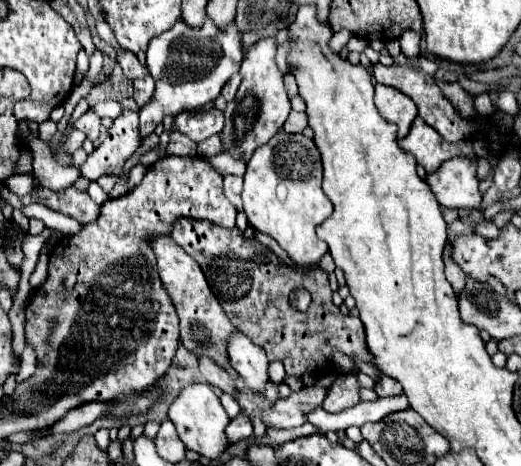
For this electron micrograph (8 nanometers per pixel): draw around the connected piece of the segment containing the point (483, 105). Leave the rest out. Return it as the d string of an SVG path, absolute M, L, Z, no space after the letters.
M487 93L475 95L475 109L477 109L479 115L487 115L487 117L495 113L495 107L493 107L493 103L491 103L491 99L489 99Z

